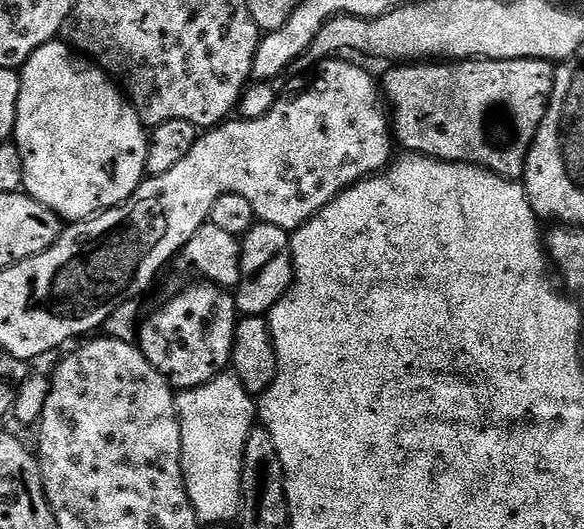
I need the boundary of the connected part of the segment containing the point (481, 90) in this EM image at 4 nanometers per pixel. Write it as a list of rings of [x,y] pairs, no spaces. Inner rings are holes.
[[[465,59],[463,61],[413,61],[407,65],[392,65],[382,79],[382,95],[390,108],[390,126],[395,142],[404,146],[405,152],[413,155],[427,155],[430,159],[443,159],[446,163],[473,163],[476,167],[485,167],[504,179],[519,180],[524,173],[526,157],[534,137],[548,112],[550,97],[554,89],[554,67],[547,59]]]

